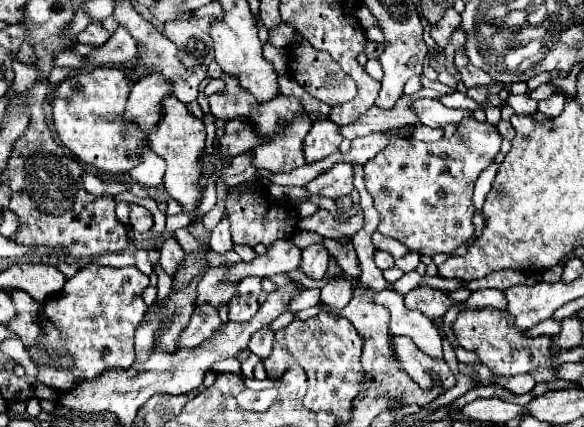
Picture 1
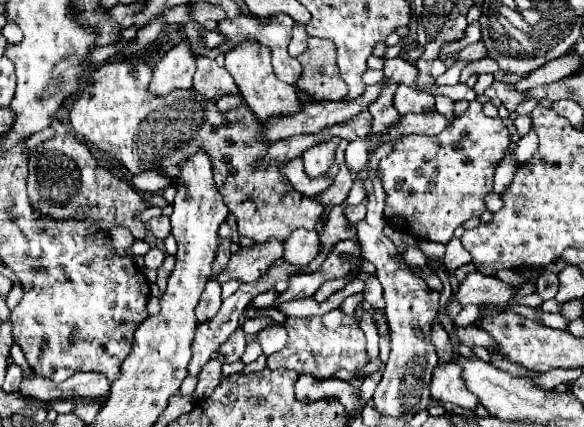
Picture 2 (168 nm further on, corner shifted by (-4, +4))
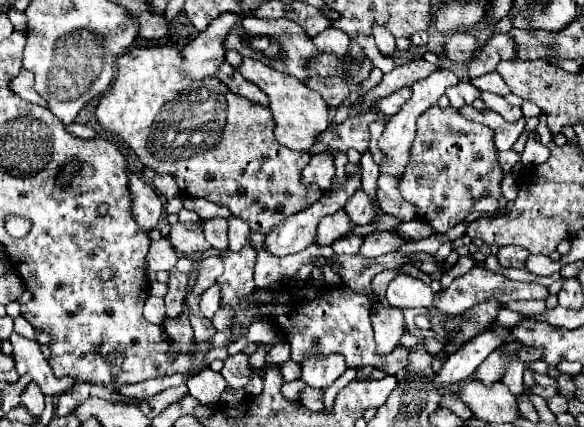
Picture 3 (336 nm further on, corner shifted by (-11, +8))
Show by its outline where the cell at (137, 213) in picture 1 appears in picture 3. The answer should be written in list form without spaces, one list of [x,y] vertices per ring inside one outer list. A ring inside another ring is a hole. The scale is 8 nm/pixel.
[[[177,222],[171,226],[171,244],[185,256],[203,254],[211,250],[211,244],[203,236],[203,226],[199,222]]]

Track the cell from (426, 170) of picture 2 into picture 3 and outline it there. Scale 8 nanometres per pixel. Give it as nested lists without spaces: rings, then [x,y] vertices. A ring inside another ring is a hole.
[[[433,104],[417,120],[417,138],[411,146],[411,162],[407,164],[399,190],[405,200],[417,206],[417,216],[423,222],[431,224],[435,232],[445,234],[449,228],[463,222],[471,212],[493,214],[499,208],[497,200],[501,196],[501,178],[503,178],[503,170],[497,162],[497,148],[493,144],[491,128],[479,122],[465,120],[455,106],[441,108],[439,104]]]

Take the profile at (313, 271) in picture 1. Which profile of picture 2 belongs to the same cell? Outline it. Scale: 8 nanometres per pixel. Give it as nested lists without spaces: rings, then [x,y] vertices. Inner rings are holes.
[[[334,206],[334,208],[330,210],[326,228],[324,228],[324,232],[320,234],[320,252],[330,252],[330,248],[332,248],[336,242],[354,240],[354,238],[356,238],[356,226],[352,226],[352,224],[344,218],[342,206]]]

